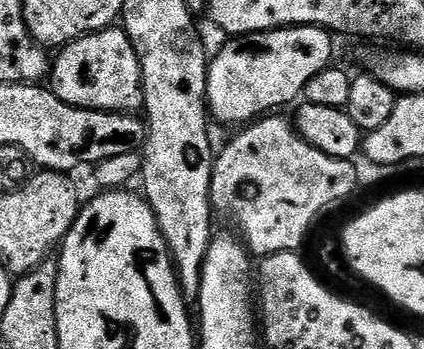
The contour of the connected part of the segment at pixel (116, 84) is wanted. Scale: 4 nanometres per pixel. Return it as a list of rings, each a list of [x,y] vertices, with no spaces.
[[[112,26],[103,32],[81,36],[58,49],[49,73],[49,87],[61,102],[74,108],[96,108],[99,112],[138,113],[143,107],[143,75],[137,54],[122,27]]]

